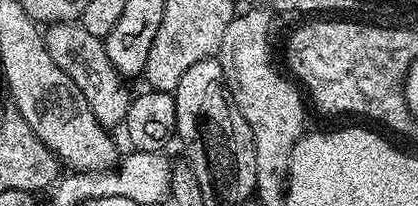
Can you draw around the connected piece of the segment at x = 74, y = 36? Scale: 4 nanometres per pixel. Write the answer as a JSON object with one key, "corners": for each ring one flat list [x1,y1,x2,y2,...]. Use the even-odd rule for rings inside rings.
{"corners":[[54,22,44,31,44,35,45,47,47,52,51,52,51,60,55,60,55,64,59,64,59,68,63,68,67,76,71,76,71,80,77,85,101,125,106,128,120,127,127,116,131,93,129,94,128,88,125,87,128,86,126,79,122,78,121,73,111,64,111,60,107,60,104,41,91,36,91,32,87,32,87,28,83,28,77,22]]}

